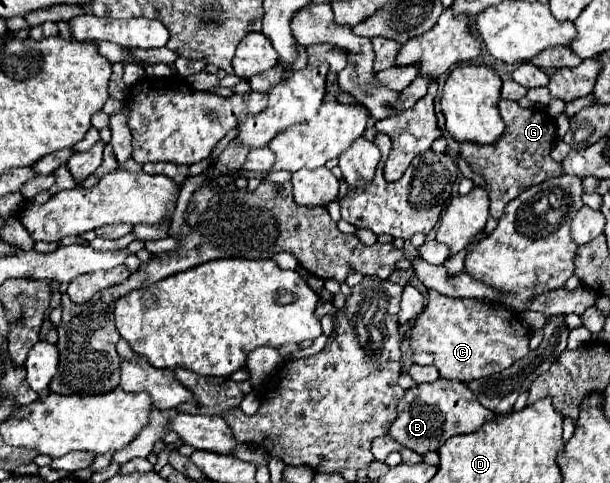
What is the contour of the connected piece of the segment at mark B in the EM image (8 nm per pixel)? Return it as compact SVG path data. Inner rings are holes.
M437 379L427 385L413 385L405 391L405 397L397 405L397 419L393 421L389 435L399 441L403 447L425 455L427 451L437 451L445 439L461 433L477 431L485 421L491 421L495 415L481 407L463 381Z

